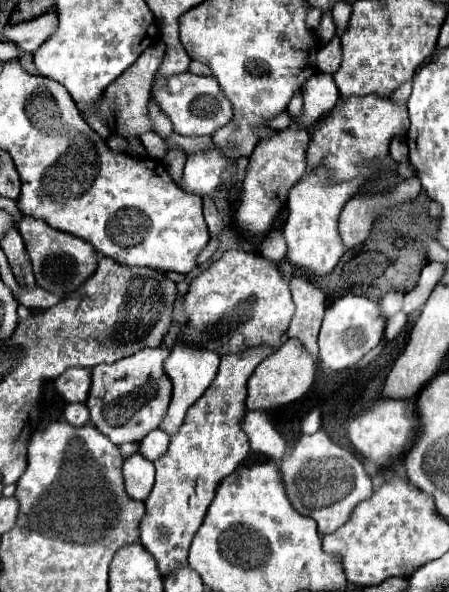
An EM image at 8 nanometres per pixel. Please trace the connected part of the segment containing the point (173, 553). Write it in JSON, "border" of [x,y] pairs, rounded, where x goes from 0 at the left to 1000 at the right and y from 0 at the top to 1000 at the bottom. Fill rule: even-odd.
{"border":[[[557,588],[557,595],[539,595],[539,601],[499,601],[494,611],[490,611],[490,622],[486,622],[486,635],[477,639],[468,655],[423,686],[405,720],[379,736],[379,753],[374,753],[370,767],[361,767],[343,780],[343,787],[347,787],[347,818],[343,818],[330,845],[321,848],[325,851],[325,868],[312,882],[312,916],[347,943],[352,959],[365,973],[396,963],[396,956],[405,956],[419,946],[423,916],[428,916],[437,895],[445,892],[445,885],[454,878],[468,848],[481,838],[486,818],[503,804],[512,804],[557,764],[552,736],[535,720],[535,713],[548,699],[548,686],[543,686],[548,645],[552,645],[557,632],[566,628],[570,615],[579,615],[601,598],[606,595],[592,595],[592,588]]]}

